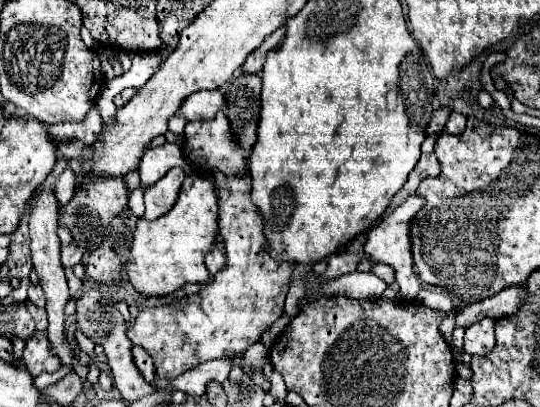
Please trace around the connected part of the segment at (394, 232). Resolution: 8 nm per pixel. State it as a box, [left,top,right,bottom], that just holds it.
[363,195,425,301]

